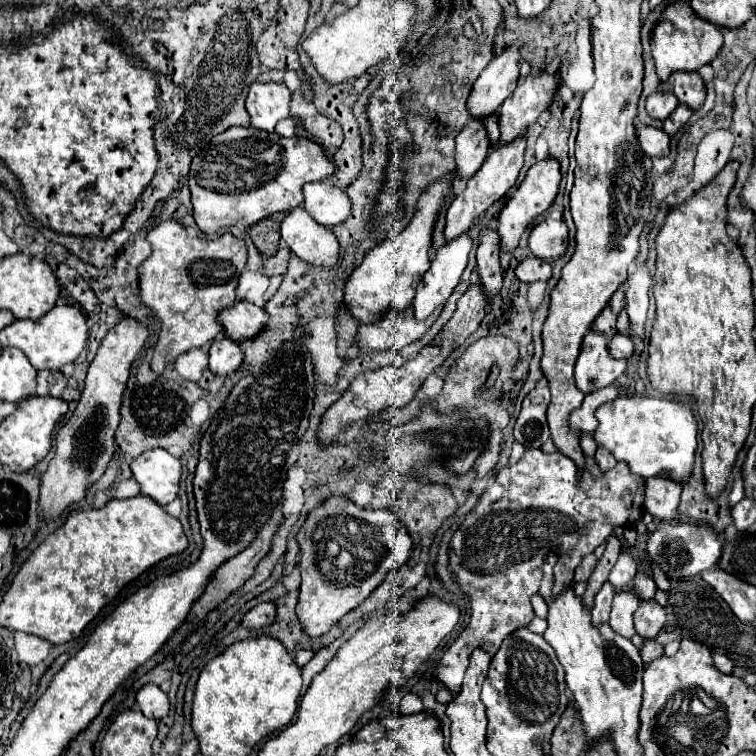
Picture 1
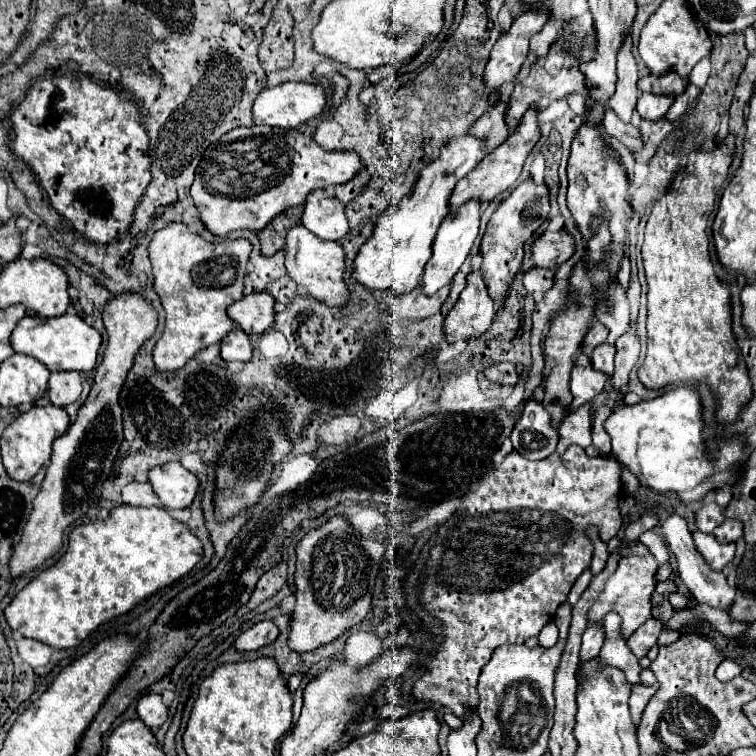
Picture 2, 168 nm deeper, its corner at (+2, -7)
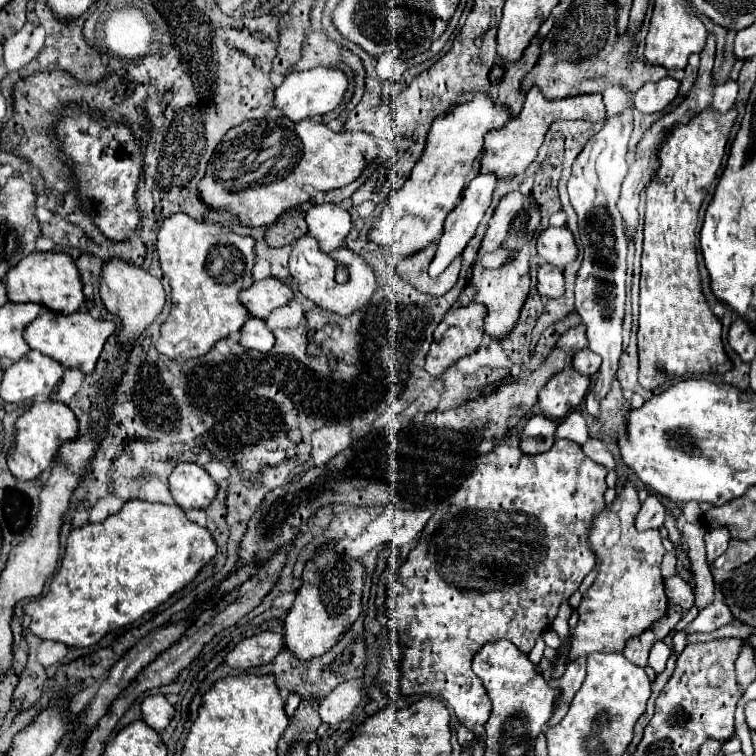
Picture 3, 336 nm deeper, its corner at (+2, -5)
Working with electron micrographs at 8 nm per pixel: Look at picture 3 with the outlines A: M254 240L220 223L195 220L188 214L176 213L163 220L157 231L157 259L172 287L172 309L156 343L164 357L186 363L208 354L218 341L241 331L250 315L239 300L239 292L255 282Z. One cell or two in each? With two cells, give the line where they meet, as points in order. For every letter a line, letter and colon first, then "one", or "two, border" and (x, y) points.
A: one

